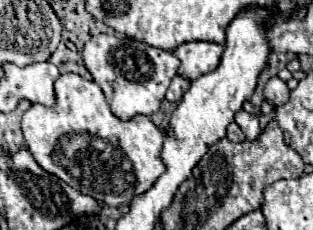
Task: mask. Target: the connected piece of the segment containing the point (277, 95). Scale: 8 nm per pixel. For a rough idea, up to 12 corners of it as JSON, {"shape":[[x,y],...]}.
{"shape":[[278,76],[264,86],[264,98],[274,108],[290,96],[286,82]]}

